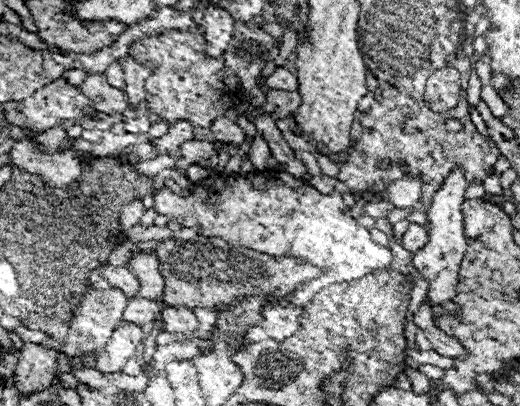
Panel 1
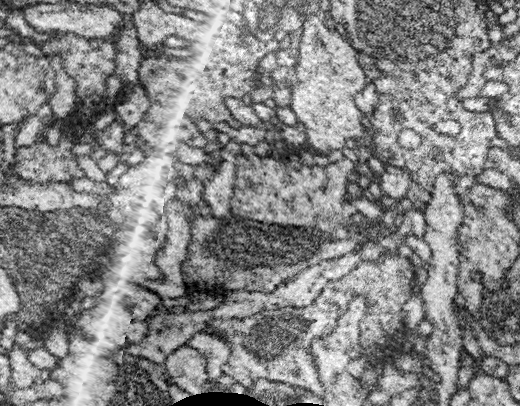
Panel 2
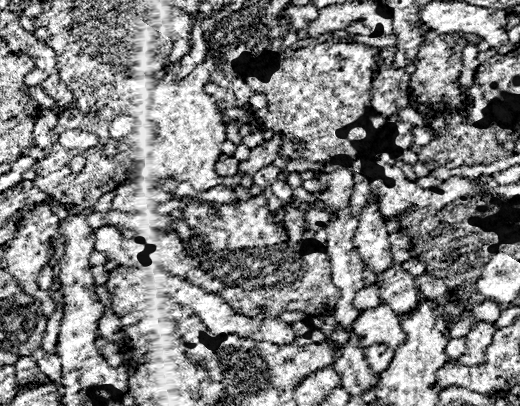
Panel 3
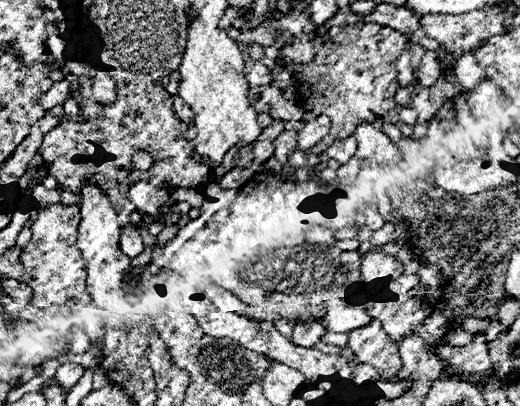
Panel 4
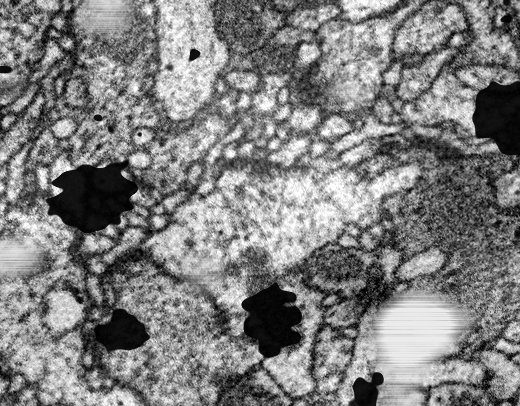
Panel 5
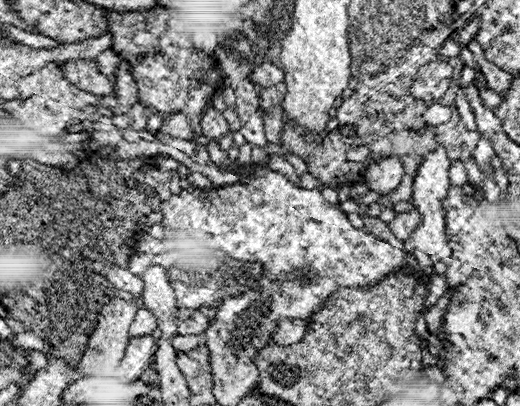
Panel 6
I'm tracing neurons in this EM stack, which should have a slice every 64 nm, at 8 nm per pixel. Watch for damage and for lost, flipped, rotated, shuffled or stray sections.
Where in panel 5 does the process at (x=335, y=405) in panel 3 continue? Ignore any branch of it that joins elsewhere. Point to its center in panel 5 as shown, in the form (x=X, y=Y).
(x=333, y=350)

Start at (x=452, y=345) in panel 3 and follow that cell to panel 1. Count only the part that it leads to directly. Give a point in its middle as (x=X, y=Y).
(x=27, y=335)

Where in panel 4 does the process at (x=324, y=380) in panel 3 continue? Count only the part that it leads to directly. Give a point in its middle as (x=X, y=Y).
(x=279, y=383)

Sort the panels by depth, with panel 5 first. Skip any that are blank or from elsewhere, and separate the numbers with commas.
5, 6, 1, 4, 2, 3

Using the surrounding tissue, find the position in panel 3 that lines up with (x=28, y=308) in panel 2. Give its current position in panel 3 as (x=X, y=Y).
(x=472, y=293)

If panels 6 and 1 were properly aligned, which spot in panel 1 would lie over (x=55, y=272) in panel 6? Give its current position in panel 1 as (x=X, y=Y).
(x=42, y=268)

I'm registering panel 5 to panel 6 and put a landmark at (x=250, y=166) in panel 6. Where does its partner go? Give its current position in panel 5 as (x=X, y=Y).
(x=255, y=163)

